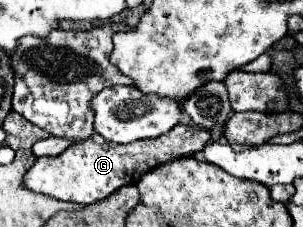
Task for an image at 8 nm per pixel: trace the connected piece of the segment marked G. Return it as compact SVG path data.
M177 124L175 128L171 128L167 134L159 138L147 138L139 142L135 140L131 144L111 144L103 136L91 134L87 140L71 144L65 152L57 156L37 158L35 166L31 166L29 172L25 174L25 184L27 188L41 194L49 194L57 200L67 200L87 206L107 198L111 192L115 192L121 186L137 184L145 172L165 162L203 150L207 138L209 138L207 130L199 126L185 126L185 124Z

